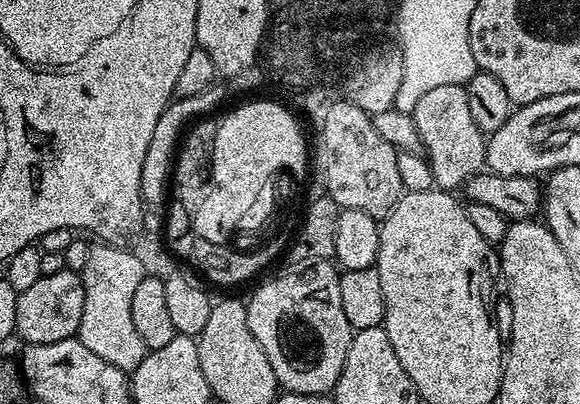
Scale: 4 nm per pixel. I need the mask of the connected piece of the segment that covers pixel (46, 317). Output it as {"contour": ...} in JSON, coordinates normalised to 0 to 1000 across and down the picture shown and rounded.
{"contour":[[[110,663],[100,671],[100,681],[79,681],[69,686],[59,710],[31,728],[31,770],[28,772],[28,824],[41,832],[40,839],[50,854],[78,854],[79,849],[100,849],[100,839],[133,832],[136,800],[141,795],[143,765],[143,691],[138,676],[124,676]]]}

